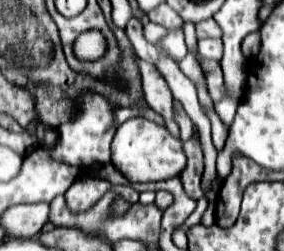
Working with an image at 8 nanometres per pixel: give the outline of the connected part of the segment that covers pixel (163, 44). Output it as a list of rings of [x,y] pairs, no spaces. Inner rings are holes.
[[[169,29],[169,33],[167,33],[163,39],[159,39],[157,47],[159,47],[169,59],[173,59],[173,61],[179,63],[179,61],[185,57],[185,53],[187,53],[187,45],[185,45],[185,41],[183,41],[183,29]]]

